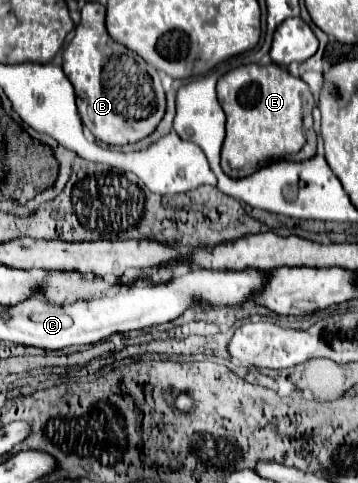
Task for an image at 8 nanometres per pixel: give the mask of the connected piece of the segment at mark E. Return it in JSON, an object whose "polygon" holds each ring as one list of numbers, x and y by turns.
{"polygon":[[270,63,270,65,242,65,228,71,218,81,218,101,226,113,226,139,222,147,222,169,226,175,236,177,236,171,254,171,272,161,308,161,316,155,316,133,312,111,316,106,312,93,300,77,288,73,288,69]]}

